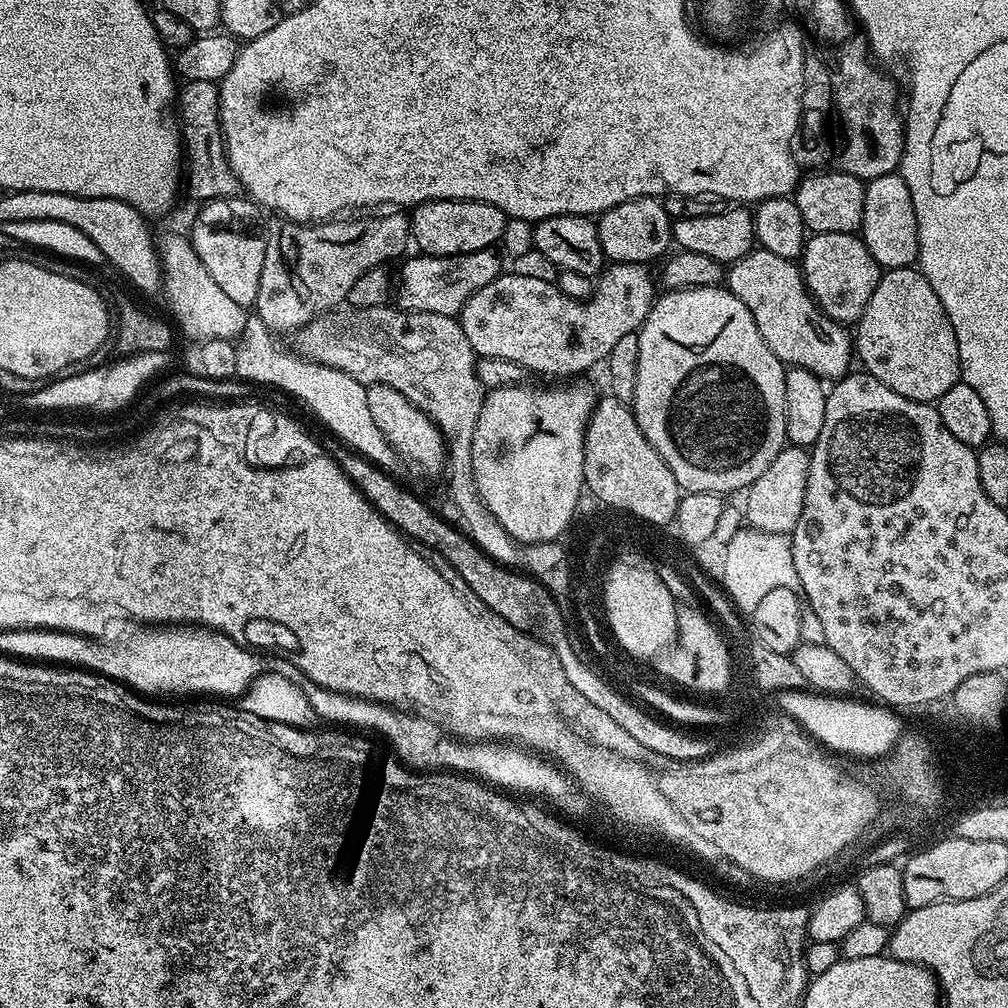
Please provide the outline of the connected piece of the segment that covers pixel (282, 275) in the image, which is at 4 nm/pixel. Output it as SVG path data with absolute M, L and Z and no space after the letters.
M400 210L389 212L392 212L389 216L376 216L373 220L333 218L327 222L295 224L293 220L273 219L273 224L269 223L266 228L266 254L262 262L262 278L258 282L255 315L260 316L273 333L292 334L324 312L341 307L347 301L350 290L354 290L354 282L358 282L362 274L387 265L387 260L399 261L409 251L407 248L410 248L412 234L409 217L405 213L403 216Z

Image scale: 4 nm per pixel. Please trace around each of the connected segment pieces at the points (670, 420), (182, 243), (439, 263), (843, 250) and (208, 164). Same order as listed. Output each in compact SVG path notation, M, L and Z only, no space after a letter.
M727 287L718 288L677 288L663 293L653 303L644 324L638 329L638 374L636 385L632 391L630 407L636 415L638 426L642 434L646 434L646 442L658 450L662 462L670 466L670 474L678 482L678 486L685 493L690 492L728 492L743 493L758 478L762 478L765 470L770 470L770 462L778 458L778 454L786 447L786 365L766 346L762 334L758 334L758 326L754 326L754 314L746 310L743 302L729 292Z
M168 236L158 248L160 267L162 269L162 288L168 291L168 304L176 315L175 323L195 342L222 338L235 341L246 326L249 313L245 305L234 302L210 278L206 266L202 266L202 258L194 250L191 239L184 236Z
M487 248L453 256L409 255L399 265L400 285L397 288L395 285L394 288L394 300L395 296L397 300L395 303L405 312L459 317L466 301L474 294L478 294L482 286L490 286L490 282L494 282L494 278L501 275L502 267L500 268L500 260L496 254L493 249Z
M817 232L809 235L804 241L804 254L798 261L801 272L804 273L804 285L816 300L817 306L831 318L845 326L855 325L862 318L862 310L866 310L866 302L870 302L870 294L874 294L874 286L878 286L882 269L874 262L874 254L866 250L863 240L854 232L842 234L826 234Z
M189 80L178 92L178 127L182 137L182 152L186 157L186 192L196 202L227 200L241 191L240 179L228 161L224 148L224 131L220 129L220 90L210 80Z

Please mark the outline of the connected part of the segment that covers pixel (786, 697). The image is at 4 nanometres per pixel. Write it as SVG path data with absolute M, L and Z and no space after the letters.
M786 689L784 692L775 693L774 700L781 708L783 715L796 723L811 736L813 741L820 738L827 740L828 744L836 745L836 748L848 749L849 752L857 752L861 758L875 758L885 756L896 743L899 742L902 729L900 729L900 720L895 711L888 706L876 706L880 708L871 708L868 704L863 704L856 698L845 698L842 696L830 696L821 694L815 690Z

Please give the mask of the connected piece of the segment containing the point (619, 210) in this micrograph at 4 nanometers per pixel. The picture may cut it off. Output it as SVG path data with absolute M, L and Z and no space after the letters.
M639 196L600 213L596 228L601 250L611 263L651 265L652 260L659 261L673 247L673 223L657 197Z

